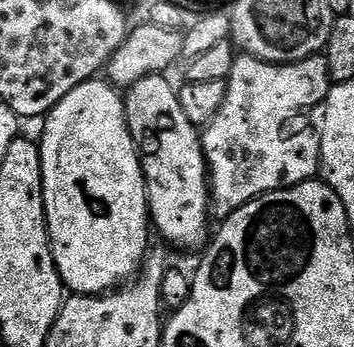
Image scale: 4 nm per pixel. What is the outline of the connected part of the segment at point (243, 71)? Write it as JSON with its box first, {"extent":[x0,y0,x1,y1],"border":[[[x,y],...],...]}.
{"extent":[201,55,331,215],"border":[[[241,55],[232,62],[231,76],[227,84],[229,90],[225,96],[223,107],[219,115],[210,125],[204,126],[203,136],[201,139],[201,148],[205,151],[205,164],[209,170],[209,192],[211,194],[211,205],[214,210],[217,209],[221,215],[233,213],[239,207],[243,207],[249,201],[254,201],[257,197],[262,197],[264,193],[274,193],[276,189],[290,189],[293,185],[298,185],[304,181],[312,181],[318,176],[319,166],[321,164],[321,139],[318,130],[315,128],[315,121],[309,117],[301,117],[308,109],[324,106],[325,96],[331,88],[331,78],[329,76],[329,64],[324,55],[308,57],[302,61],[292,61],[290,65],[275,65],[267,61],[258,61],[256,57]]]}

